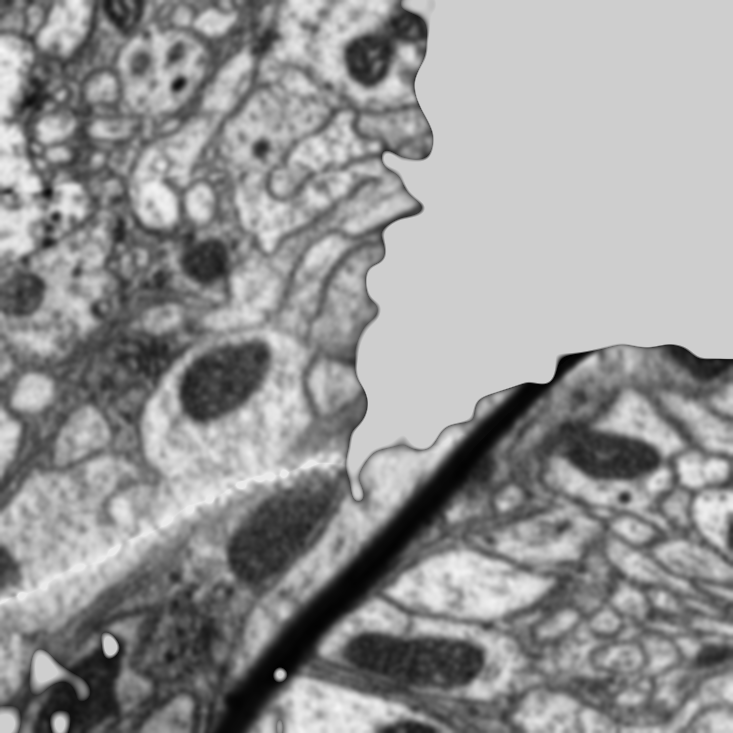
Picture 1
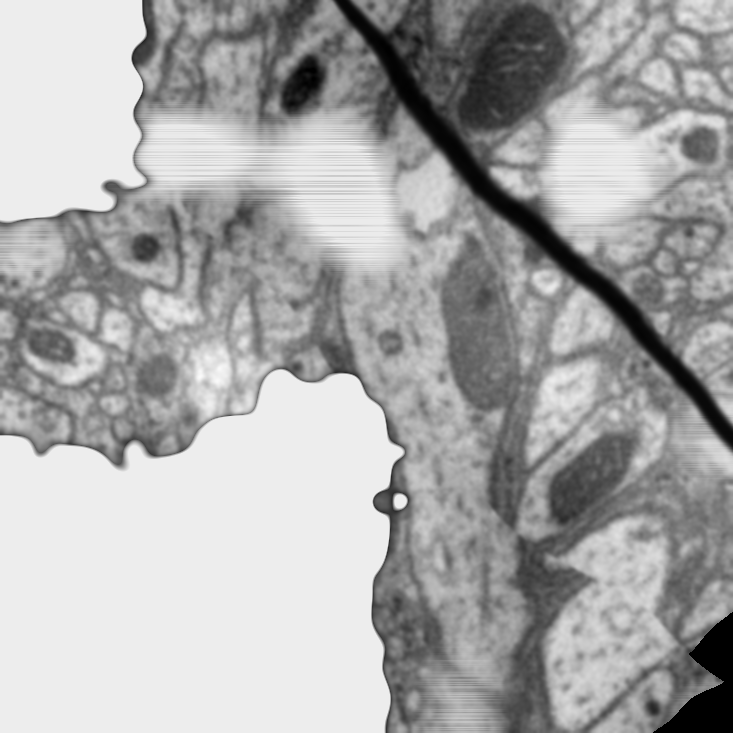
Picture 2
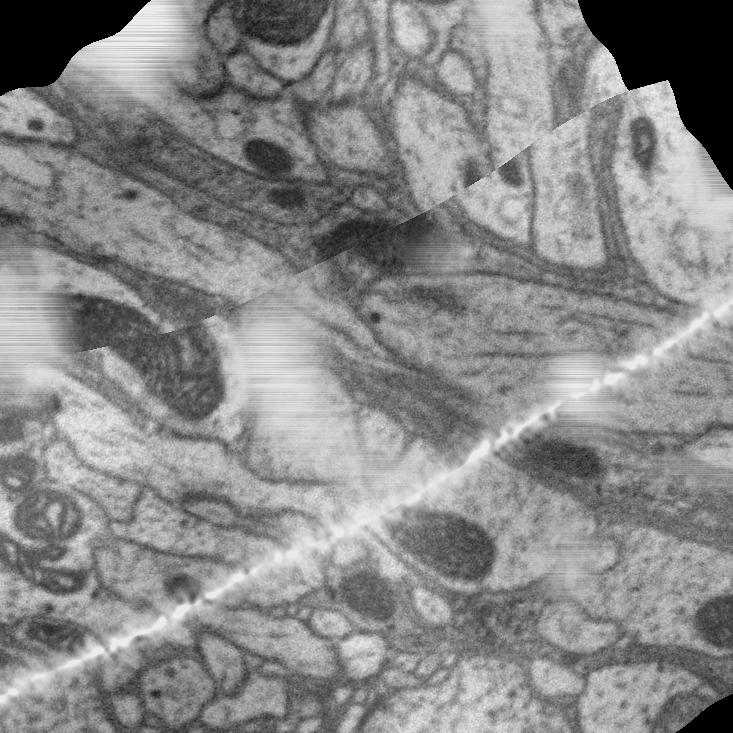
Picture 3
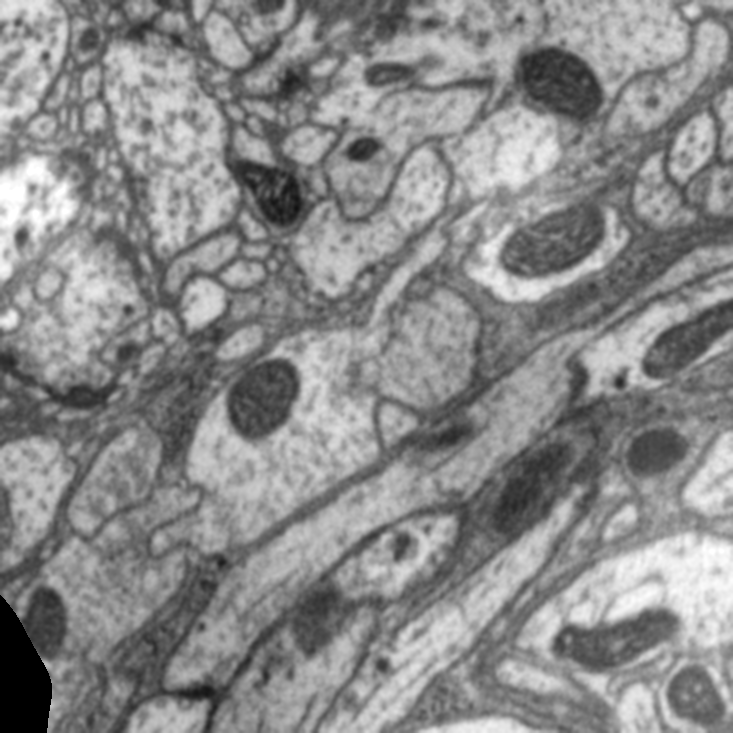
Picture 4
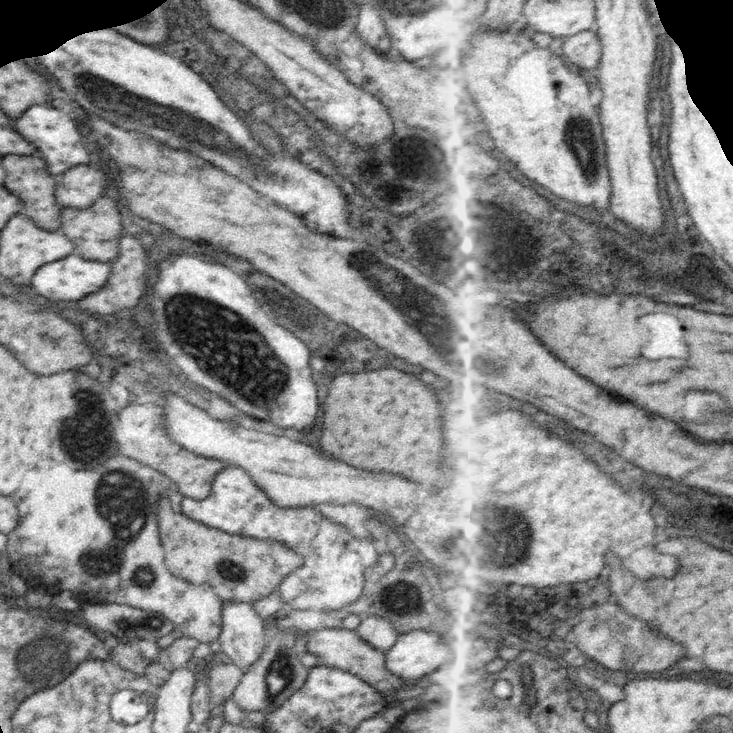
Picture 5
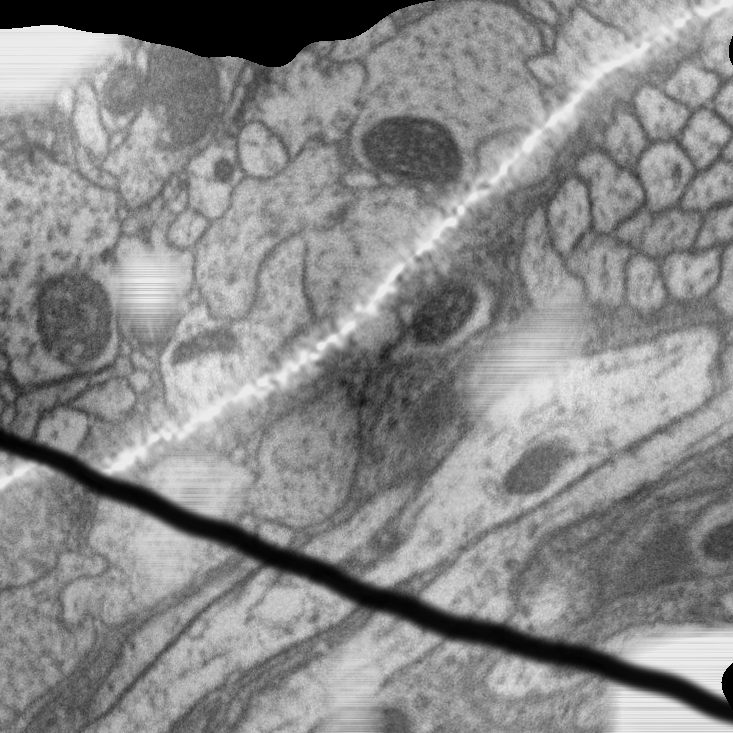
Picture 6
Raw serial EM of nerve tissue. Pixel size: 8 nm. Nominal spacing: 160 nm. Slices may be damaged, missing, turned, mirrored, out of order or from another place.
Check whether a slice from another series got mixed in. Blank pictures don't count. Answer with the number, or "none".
none

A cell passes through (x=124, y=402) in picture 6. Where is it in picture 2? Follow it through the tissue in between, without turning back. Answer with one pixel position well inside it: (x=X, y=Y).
(x=117, y=327)

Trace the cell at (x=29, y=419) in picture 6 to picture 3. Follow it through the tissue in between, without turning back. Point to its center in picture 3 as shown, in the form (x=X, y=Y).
(x=301, y=649)

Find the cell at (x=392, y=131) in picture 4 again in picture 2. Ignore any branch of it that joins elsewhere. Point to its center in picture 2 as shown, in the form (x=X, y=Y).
(x=129, y=212)

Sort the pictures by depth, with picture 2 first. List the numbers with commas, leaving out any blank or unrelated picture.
2, 1, 3, 5, 4, 6

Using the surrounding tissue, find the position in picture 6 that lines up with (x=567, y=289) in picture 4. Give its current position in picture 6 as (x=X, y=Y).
(x=465, y=356)

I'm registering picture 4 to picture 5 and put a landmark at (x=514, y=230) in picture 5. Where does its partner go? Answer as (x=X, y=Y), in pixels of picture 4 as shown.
(x=524, y=532)

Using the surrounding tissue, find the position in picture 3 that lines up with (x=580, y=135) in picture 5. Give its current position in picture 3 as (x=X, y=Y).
(x=469, y=148)

